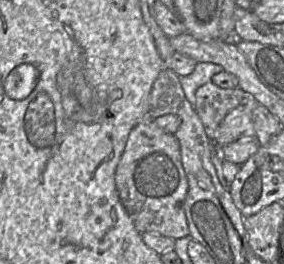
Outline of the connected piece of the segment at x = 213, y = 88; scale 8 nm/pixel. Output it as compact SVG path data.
M208 82L197 89L193 107L210 139L215 138L216 131L225 116L246 103L247 96L252 95L239 87L224 89L212 82Z

